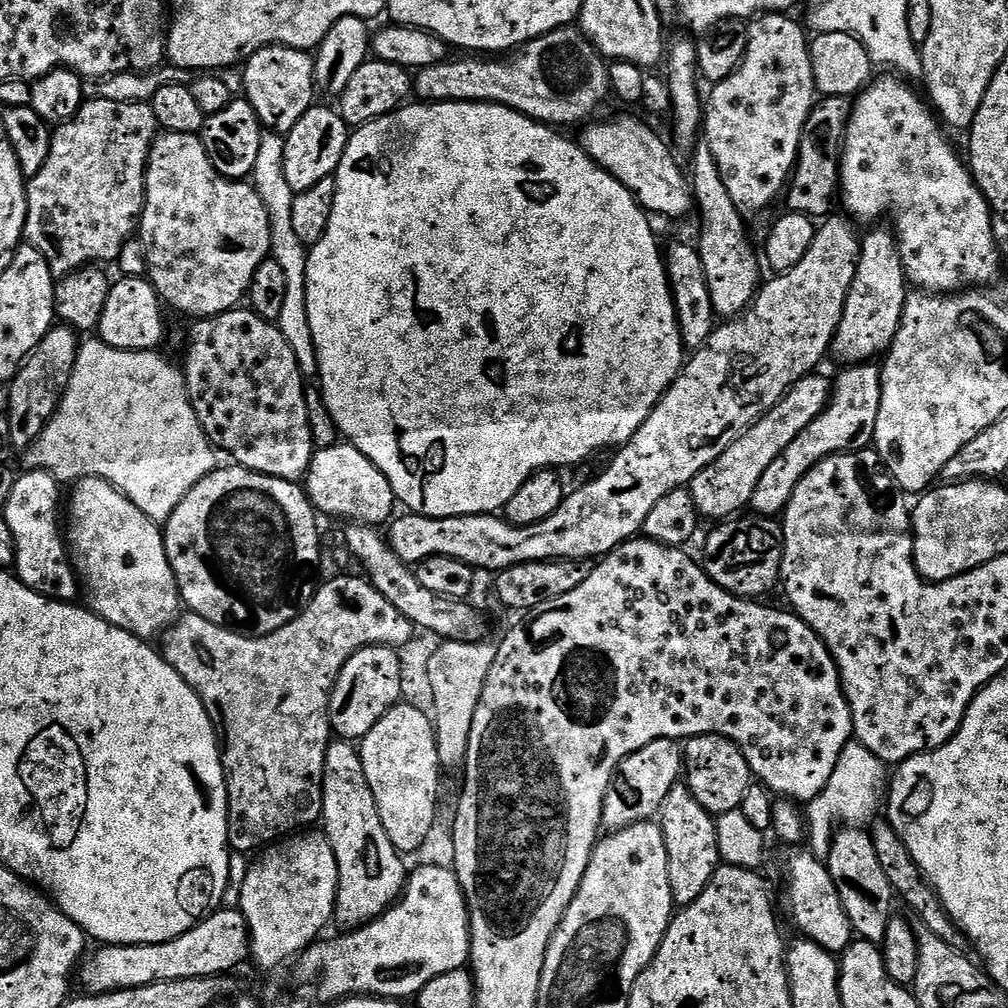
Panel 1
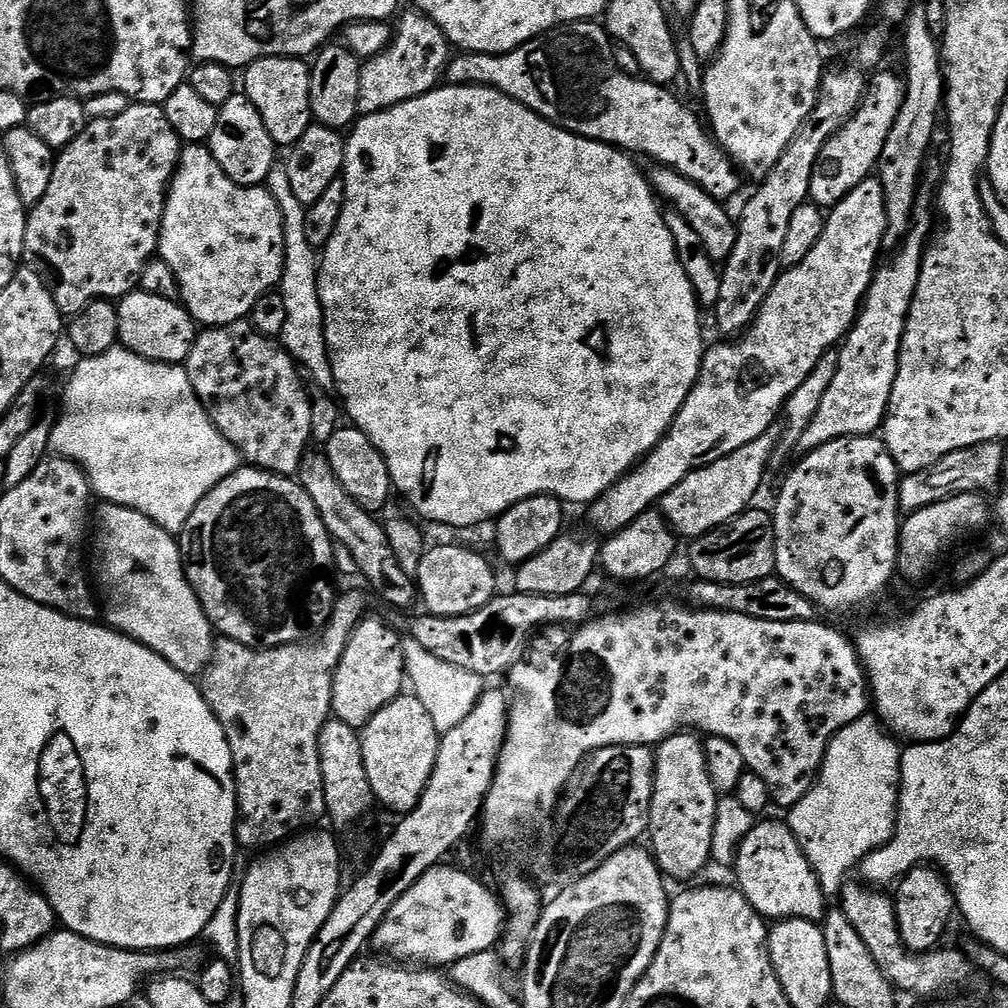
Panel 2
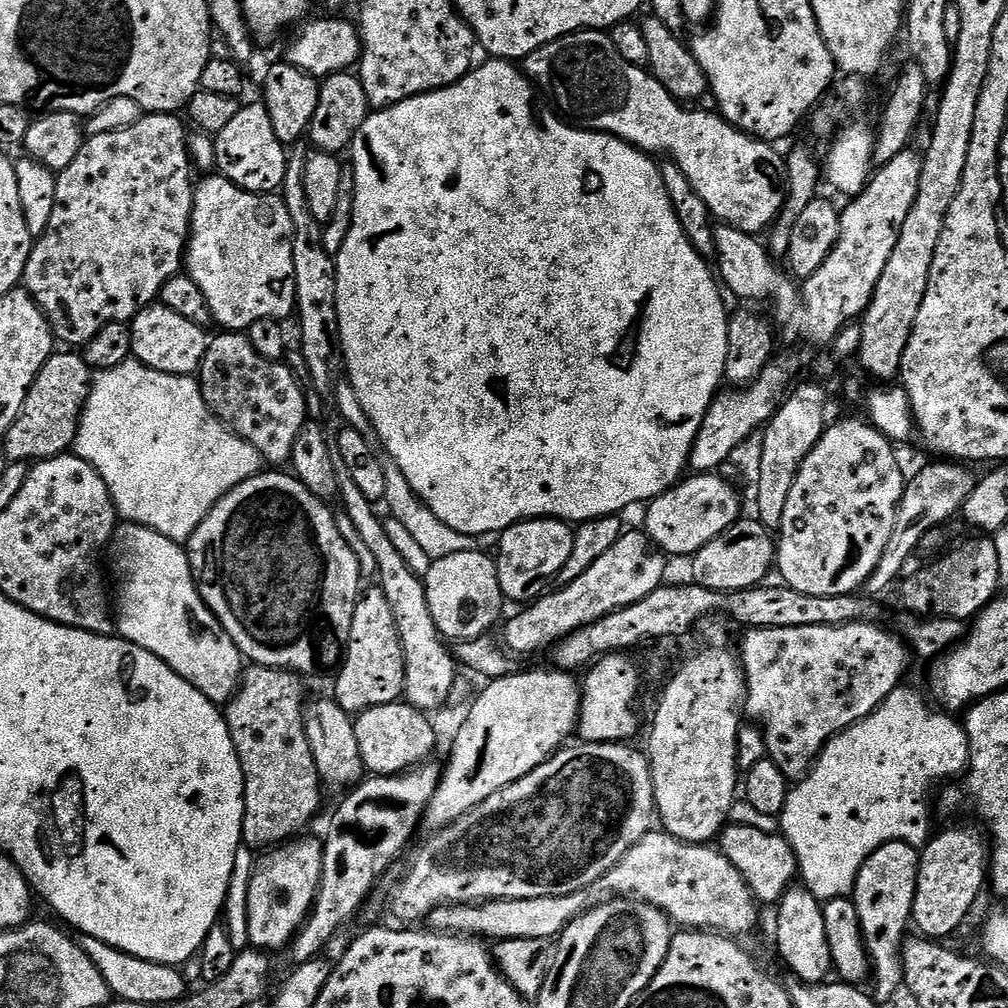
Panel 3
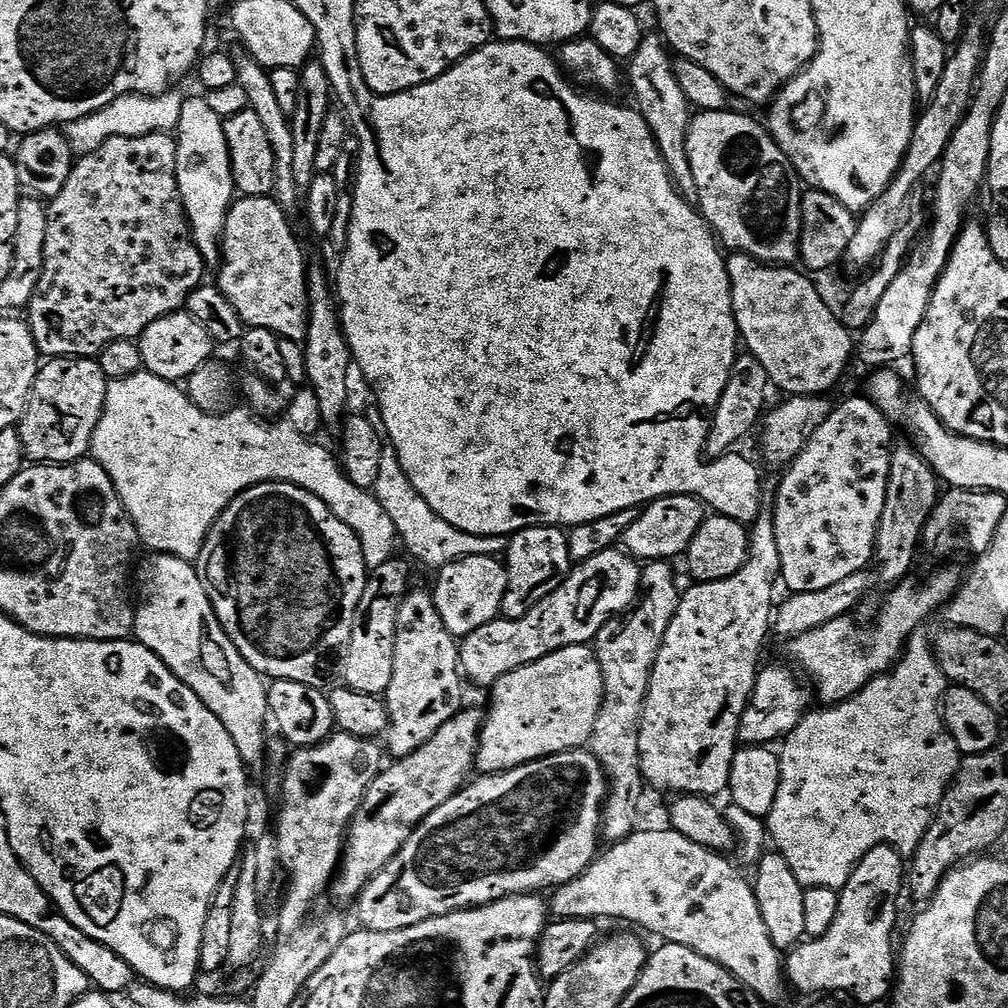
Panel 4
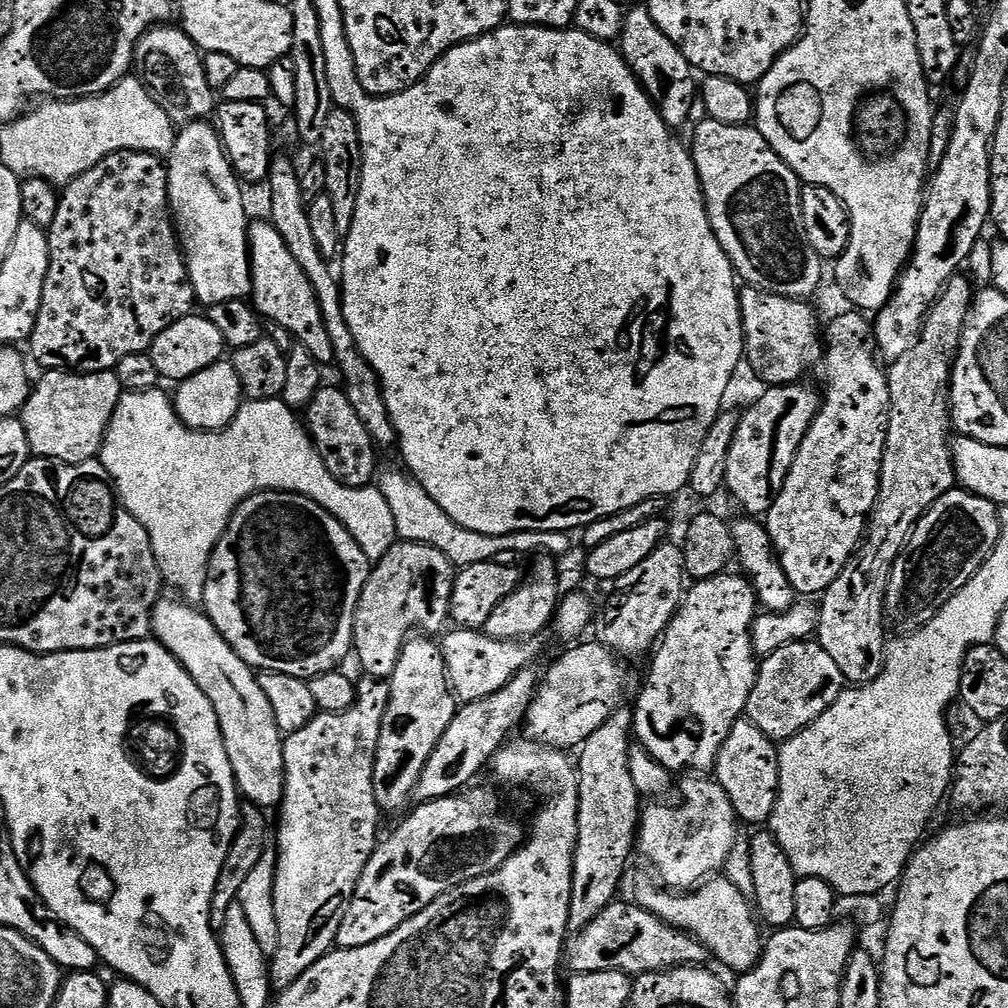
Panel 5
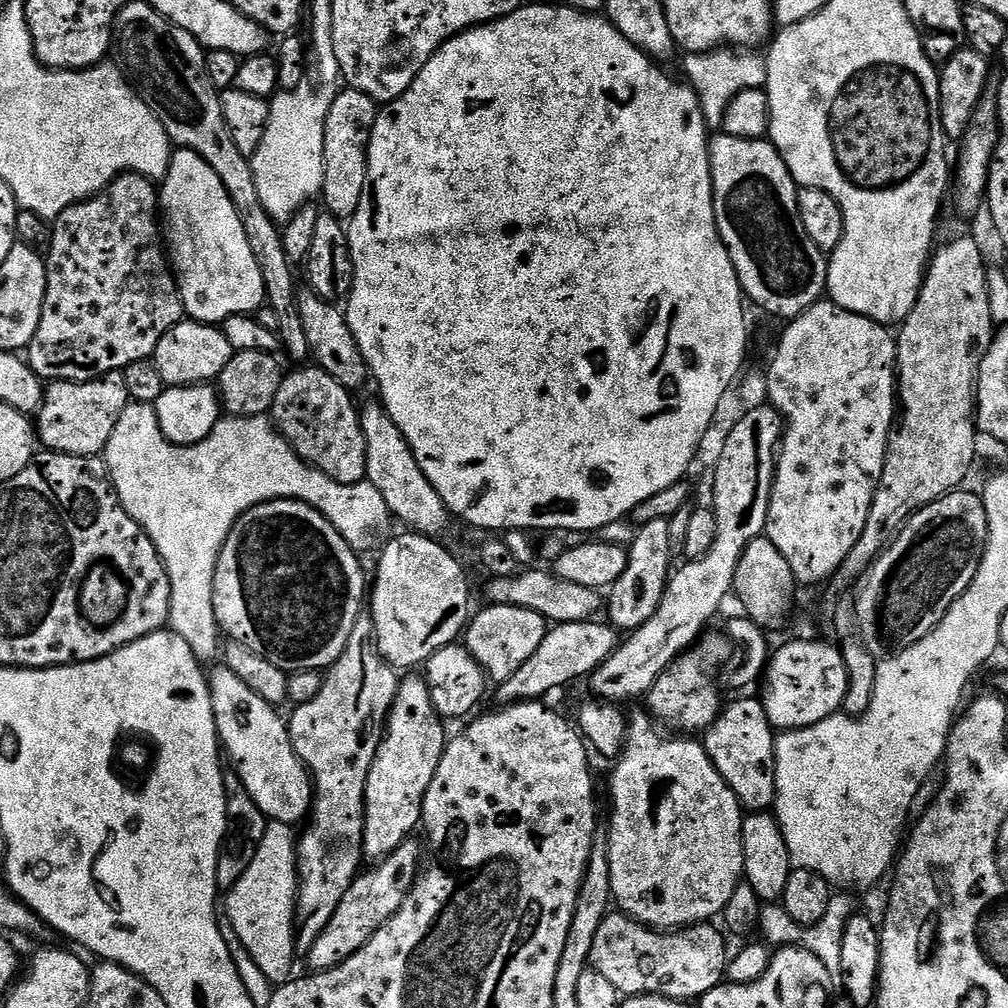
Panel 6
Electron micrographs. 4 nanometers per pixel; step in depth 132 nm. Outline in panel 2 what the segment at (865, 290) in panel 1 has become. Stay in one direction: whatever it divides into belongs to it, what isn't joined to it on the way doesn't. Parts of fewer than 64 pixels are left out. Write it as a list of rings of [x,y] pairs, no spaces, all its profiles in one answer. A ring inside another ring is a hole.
[[[924,6],[913,7],[912,13],[902,25],[904,32],[904,101],[898,110],[898,119],[890,126],[886,146],[882,146],[878,179],[886,198],[886,234],[884,248],[895,250],[912,228],[912,215],[916,205],[916,193],[921,191],[920,171],[936,132],[936,115],[941,115],[944,102],[944,74],[940,67],[940,42],[927,24]]]

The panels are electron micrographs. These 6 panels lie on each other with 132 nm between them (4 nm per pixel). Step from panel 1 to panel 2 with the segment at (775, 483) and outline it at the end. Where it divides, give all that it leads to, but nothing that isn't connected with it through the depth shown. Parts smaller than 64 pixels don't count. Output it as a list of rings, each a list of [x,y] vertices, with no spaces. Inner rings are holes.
[[[927,190],[917,192],[912,228],[899,248],[889,255],[892,257],[888,261],[885,259],[872,277],[872,285],[864,297],[856,322],[839,349],[838,371],[834,373],[834,379],[830,381],[814,418],[810,418],[810,426],[806,426],[802,434],[798,445],[801,453],[818,450],[818,446],[826,446],[826,442],[834,442],[838,438],[871,436],[881,431],[884,416],[888,413],[890,394],[894,390],[894,378],[898,378],[904,327],[914,302],[914,290],[918,286],[924,253],[930,244],[932,216],[934,220],[933,193],[931,196]]]

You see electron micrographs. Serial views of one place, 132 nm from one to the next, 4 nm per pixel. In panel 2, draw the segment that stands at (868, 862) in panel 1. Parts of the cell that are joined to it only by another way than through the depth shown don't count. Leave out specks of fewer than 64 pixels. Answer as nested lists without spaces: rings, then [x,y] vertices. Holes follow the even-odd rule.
[[[845,883],[838,893],[838,908],[849,919],[850,925],[857,930],[859,937],[866,942],[870,955],[882,974],[889,980],[893,988],[901,993],[913,992],[916,996],[940,996],[952,987],[960,986],[974,976],[974,969],[968,963],[963,951],[944,952],[912,952],[902,942],[902,934],[898,930],[896,906],[891,895],[883,896],[880,890],[873,890],[867,883]],[[868,888],[869,889],[868,889]],[[876,891],[876,892],[871,892]],[[904,991],[904,992],[903,992]]]

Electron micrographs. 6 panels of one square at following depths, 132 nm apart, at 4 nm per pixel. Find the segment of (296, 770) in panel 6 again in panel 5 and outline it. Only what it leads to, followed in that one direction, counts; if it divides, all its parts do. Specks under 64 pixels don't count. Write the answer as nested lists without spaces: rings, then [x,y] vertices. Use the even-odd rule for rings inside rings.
[[[162,598],[156,603],[152,611],[155,639],[210,698],[241,797],[257,808],[275,809],[284,797],[284,740],[278,722],[274,722],[274,710],[270,710],[270,702],[262,694],[257,673],[238,658],[208,615],[183,599],[175,599]]]

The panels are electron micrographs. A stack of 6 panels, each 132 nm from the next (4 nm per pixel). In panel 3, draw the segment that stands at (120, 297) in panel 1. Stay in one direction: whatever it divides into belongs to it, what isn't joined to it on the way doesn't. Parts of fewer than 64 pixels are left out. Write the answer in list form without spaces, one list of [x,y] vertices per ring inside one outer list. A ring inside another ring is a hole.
[[[157,302],[143,308],[130,322],[130,327],[132,356],[143,362],[147,368],[175,376],[192,376],[199,373],[210,336],[205,329],[190,322],[190,318],[182,318],[182,314],[174,314],[174,310]]]

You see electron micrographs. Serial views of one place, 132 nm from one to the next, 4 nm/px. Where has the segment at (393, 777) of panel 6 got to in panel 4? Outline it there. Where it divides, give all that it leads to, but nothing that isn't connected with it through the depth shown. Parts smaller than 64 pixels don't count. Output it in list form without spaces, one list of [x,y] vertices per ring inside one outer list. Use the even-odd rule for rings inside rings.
[[[409,590],[400,599],[398,618],[396,619],[396,641],[394,642],[394,674],[390,678],[390,686],[386,693],[388,710],[388,727],[386,739],[393,757],[412,756],[418,746],[422,746],[450,718],[461,711],[462,698],[462,667],[457,637],[446,630],[446,622],[442,622],[442,614],[438,614],[438,606],[434,606],[431,591],[416,592]]]

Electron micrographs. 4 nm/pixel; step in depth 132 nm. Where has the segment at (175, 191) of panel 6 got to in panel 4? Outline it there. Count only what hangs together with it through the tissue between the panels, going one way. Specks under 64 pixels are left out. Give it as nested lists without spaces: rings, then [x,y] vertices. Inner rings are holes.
[[[189,95],[182,106],[178,126],[174,133],[178,150],[178,190],[184,203],[184,213],[188,216],[188,225],[192,227],[192,240],[203,254],[205,265],[208,266],[221,263],[224,223],[229,210],[232,209],[233,200],[238,196],[230,166],[230,150],[226,146],[224,121],[225,117],[214,114],[210,102],[203,95],[192,97]]]

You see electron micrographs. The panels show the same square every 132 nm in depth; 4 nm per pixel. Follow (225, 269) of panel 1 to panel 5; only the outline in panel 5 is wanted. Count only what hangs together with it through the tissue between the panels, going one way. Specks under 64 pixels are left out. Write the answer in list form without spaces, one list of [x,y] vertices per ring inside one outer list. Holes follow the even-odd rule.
[[[267,219],[251,225],[248,230],[248,251],[252,261],[251,303],[265,321],[284,326],[292,335],[295,343],[306,346],[310,354],[322,366],[334,361],[334,346],[330,344],[330,334],[326,334],[326,322],[322,320],[322,310],[310,286],[310,278],[302,274],[302,266],[290,252],[282,234]]]

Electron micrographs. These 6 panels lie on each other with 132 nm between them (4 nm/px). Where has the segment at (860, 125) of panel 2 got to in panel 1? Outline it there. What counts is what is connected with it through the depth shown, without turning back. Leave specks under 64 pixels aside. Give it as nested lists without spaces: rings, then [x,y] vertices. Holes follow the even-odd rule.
[[[843,96],[823,97],[813,107],[802,130],[796,167],[786,185],[787,211],[813,218],[824,218],[831,213],[828,211],[832,208],[832,199],[837,199],[840,187],[840,154],[849,115],[850,104]]]

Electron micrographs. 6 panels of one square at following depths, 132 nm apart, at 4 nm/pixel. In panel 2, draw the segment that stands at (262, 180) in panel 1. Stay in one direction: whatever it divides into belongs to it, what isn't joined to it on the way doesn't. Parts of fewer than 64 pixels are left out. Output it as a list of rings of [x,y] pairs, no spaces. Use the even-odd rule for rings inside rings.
[[[287,167],[272,168],[266,187],[274,202],[278,202],[278,210],[282,210],[284,227],[284,273],[278,291],[282,302],[286,302],[286,322],[282,325],[278,339],[297,365],[309,369],[314,374],[314,383],[332,394],[336,391],[336,383],[326,346],[322,302],[318,298],[318,252],[310,246],[310,242],[306,242],[306,206],[298,202],[298,198],[294,198]]]

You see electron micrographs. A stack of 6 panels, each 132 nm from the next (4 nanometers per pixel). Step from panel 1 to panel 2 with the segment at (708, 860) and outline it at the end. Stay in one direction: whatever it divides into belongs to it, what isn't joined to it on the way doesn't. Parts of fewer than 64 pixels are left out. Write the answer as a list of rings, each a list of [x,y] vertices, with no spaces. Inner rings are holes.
[[[677,734],[665,740],[655,749],[656,777],[652,787],[652,801],[648,811],[647,835],[652,835],[650,851],[656,858],[656,864],[661,873],[669,881],[692,880],[704,867],[708,860],[713,859],[714,826],[716,825],[716,806],[718,793],[714,782],[710,782],[710,770],[706,766],[706,754],[704,753],[704,740],[696,734]]]

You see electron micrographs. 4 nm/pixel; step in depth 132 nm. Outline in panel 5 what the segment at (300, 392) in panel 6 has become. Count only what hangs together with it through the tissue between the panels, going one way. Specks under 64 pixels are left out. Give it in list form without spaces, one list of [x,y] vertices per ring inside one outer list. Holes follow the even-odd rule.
[[[321,387],[318,394],[308,404],[306,409],[306,427],[309,436],[316,444],[320,457],[326,462],[326,468],[338,482],[351,488],[367,488],[377,479],[376,452],[378,445],[373,440],[370,430],[358,416],[358,410],[350,406],[350,398],[346,398],[343,387]]]

